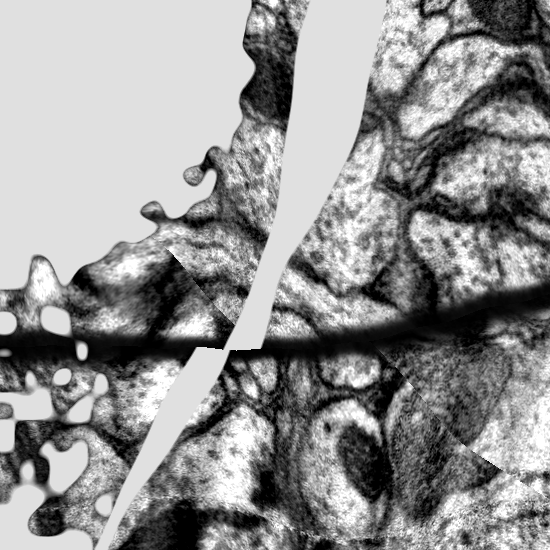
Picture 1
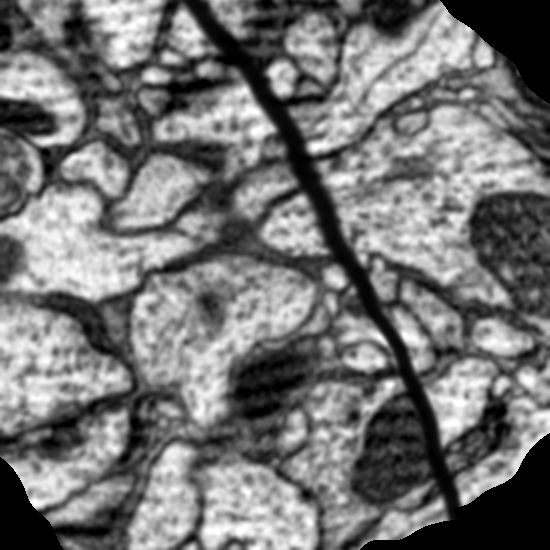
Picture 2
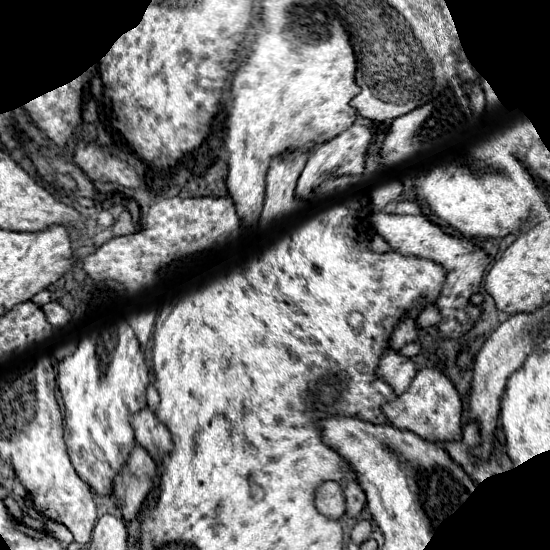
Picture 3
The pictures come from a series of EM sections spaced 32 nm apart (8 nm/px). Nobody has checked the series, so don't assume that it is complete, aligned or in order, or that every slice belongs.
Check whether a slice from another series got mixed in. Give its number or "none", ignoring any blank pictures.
none

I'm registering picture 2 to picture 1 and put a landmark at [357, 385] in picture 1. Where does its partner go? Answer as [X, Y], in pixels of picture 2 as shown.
[73, 155]

